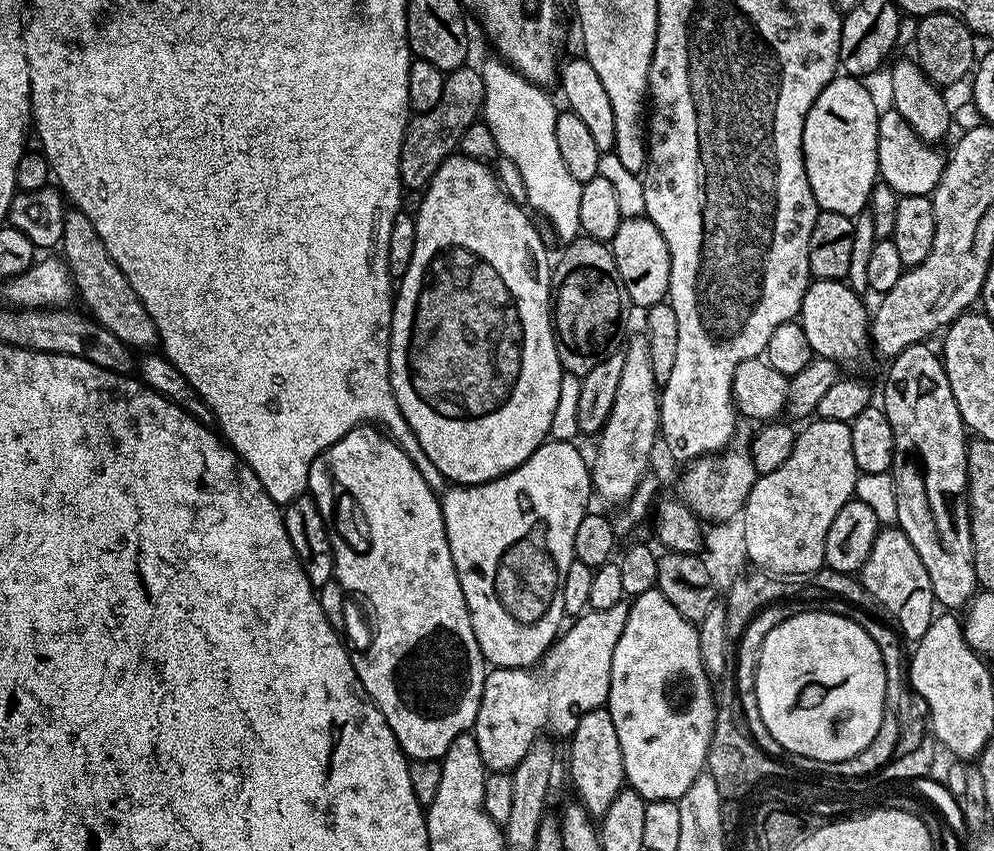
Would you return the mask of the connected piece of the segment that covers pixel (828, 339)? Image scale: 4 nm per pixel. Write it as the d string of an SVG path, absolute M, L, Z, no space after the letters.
M813 279L800 307L798 322L806 330L813 353L822 359L856 360L869 347L870 312L864 309L861 293L849 288L844 280Z

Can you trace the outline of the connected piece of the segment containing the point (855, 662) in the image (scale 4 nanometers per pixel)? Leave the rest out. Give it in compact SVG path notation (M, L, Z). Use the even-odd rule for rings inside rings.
M805 610L802 614L786 618L766 634L766 642L762 642L762 650L755 669L758 714L766 730L770 730L774 742L778 742L785 753L793 752L793 757L796 758L805 756L818 762L843 765L846 758L854 758L862 750L866 750L870 742L874 742L874 734L878 734L878 726L882 726L886 715L886 670L882 666L882 654L878 654L878 646L874 646L874 638L870 638L870 634L866 634L866 630L858 626L858 622L827 610L821 612Z

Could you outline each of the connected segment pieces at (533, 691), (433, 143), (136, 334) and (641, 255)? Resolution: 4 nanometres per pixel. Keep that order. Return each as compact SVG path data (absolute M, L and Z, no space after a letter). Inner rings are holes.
M506 668L499 673L497 680L489 679L484 685L474 735L488 772L514 769L541 735L540 727L548 718L552 700L548 697L547 682L539 680L534 673L526 668Z
M475 67L455 68L447 73L442 86L442 99L429 112L413 115L404 131L404 141L400 151L400 183L405 189L423 190L434 178L438 166L457 151L460 139L468 132L468 127L484 111L484 83Z
M75 210L65 211L59 247L64 248L62 259L72 272L72 283L79 299L81 296L84 299L85 306L88 307L86 309L87 315L96 323L101 324L106 330L110 330L110 334L114 334L114 338L121 340L130 350L137 350L136 348L155 349L152 347L157 347L158 344L156 327L146 310L146 306L142 306L142 302L138 298L138 294L130 286L126 274L122 274L122 270L114 262L114 258L110 258L102 238L98 238L98 230L94 230L94 222L90 222L90 218L86 218L86 214Z
M637 214L633 220L621 219L614 238L610 241L612 256L616 259L618 274L624 283L629 301L641 310L647 310L661 303L667 297L670 286L670 250L666 238L654 226L654 222Z

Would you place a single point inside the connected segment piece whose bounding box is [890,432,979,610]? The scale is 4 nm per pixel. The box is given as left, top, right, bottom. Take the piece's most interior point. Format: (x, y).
(949, 563)

